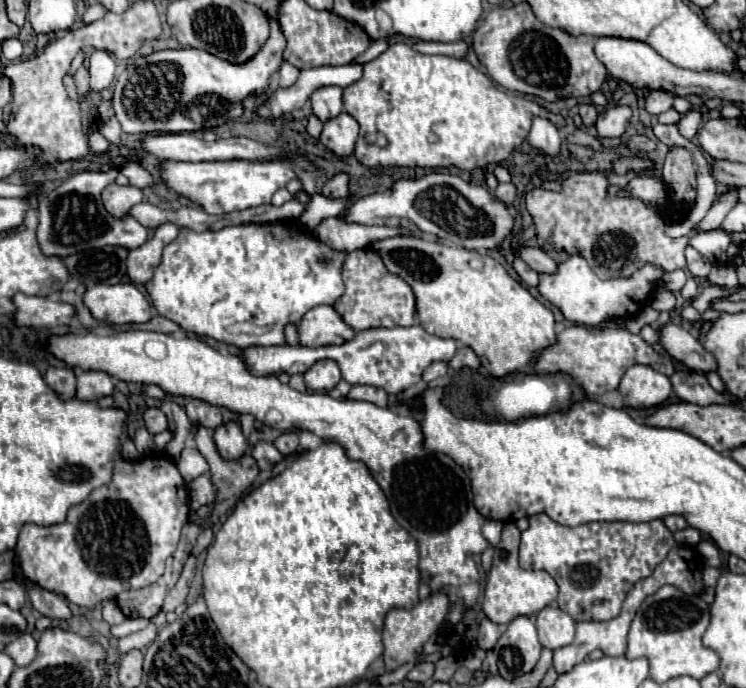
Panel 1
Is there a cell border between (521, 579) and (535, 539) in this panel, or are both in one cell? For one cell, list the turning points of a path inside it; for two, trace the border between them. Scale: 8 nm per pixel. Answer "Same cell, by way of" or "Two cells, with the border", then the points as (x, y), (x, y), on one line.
Two cells, with the border (521, 533), (519, 545), (520, 566), (524, 570), (546, 571), (554, 578), (559, 588), (556, 604)

